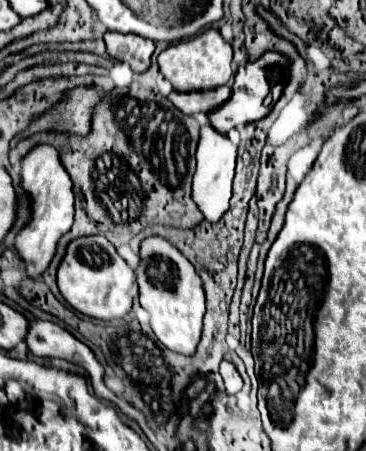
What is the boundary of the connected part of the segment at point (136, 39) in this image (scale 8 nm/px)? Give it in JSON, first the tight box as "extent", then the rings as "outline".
{"extent":[105,32,155,72],"outline":[[[105,32],[107,54],[119,62],[127,62],[133,72],[145,72],[151,64],[151,54],[155,50],[155,42],[141,38],[137,34],[119,34]]]}

